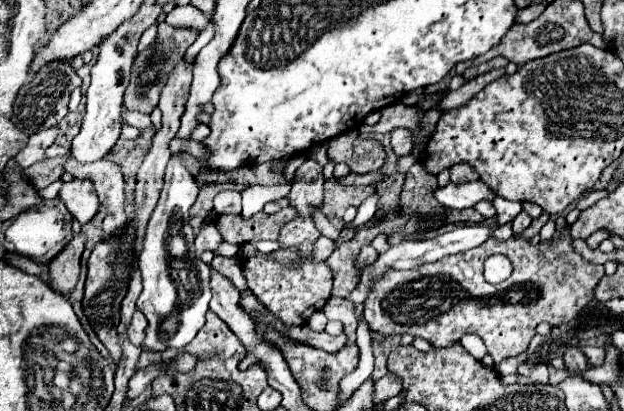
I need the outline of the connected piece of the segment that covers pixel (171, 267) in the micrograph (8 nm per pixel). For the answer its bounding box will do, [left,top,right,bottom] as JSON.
[137,152,211,352]

